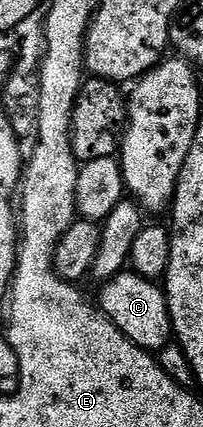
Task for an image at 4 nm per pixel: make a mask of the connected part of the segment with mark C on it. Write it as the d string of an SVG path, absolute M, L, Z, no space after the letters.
M123 270L105 281L101 288L102 293L96 299L101 315L111 320L133 344L148 353L157 354L163 346L171 343L172 325L166 293L155 281L145 280L132 270Z

